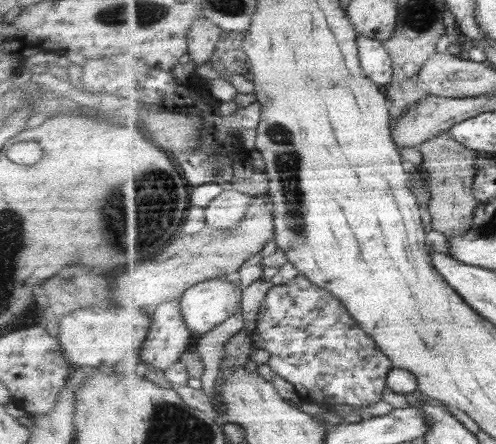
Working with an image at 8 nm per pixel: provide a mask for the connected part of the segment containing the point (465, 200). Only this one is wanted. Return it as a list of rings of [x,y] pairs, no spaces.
[[[450,131],[428,140],[418,150],[423,156],[421,164],[429,172],[432,199],[428,202],[427,209],[431,215],[430,229],[447,238],[467,234],[474,226],[474,214],[479,205],[474,195],[474,182],[478,172],[476,160],[480,152],[451,138]]]

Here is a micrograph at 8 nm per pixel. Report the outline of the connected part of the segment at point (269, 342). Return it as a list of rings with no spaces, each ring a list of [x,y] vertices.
[[[298,274],[282,285],[273,285],[268,290],[258,311],[252,343],[271,354],[268,366],[281,378],[290,381],[300,398],[321,403],[326,410],[332,410],[333,404],[362,407],[379,402],[388,387],[389,371],[393,369],[392,360],[359,326],[347,307],[328,290],[313,284],[304,274]]]

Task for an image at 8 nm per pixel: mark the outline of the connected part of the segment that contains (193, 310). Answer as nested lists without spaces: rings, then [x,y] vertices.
[[[234,271],[232,274],[206,280],[190,288],[180,298],[180,308],[181,311],[183,311],[183,319],[185,319],[186,325],[195,337],[206,332],[211,332],[213,328],[217,328],[219,324],[231,318],[238,310],[241,312],[241,308],[237,307],[240,305],[241,288],[239,272]]]

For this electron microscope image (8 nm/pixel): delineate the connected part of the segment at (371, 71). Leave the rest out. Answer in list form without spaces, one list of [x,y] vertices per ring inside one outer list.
[[[360,35],[359,57],[364,73],[379,86],[391,84],[394,80],[394,61],[386,46],[379,40]]]

